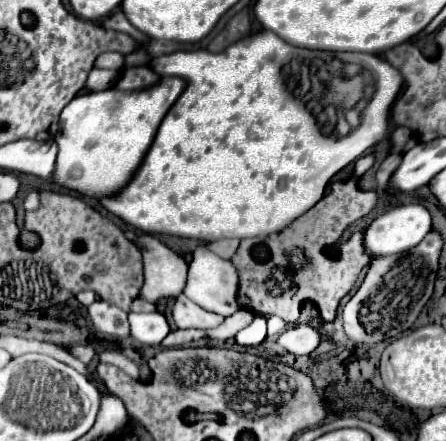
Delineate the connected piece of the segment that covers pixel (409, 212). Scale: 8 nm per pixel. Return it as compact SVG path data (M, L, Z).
M402 204L380 214L364 232L364 246L370 256L400 254L430 232L430 212L420 204Z

